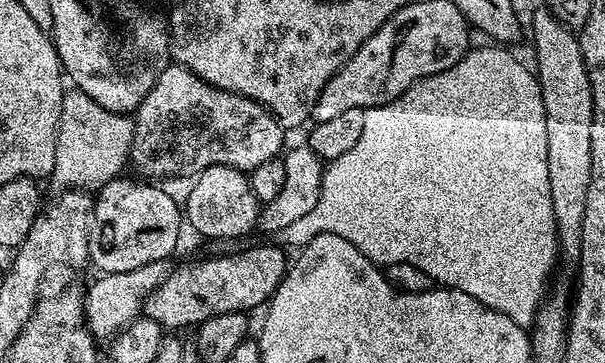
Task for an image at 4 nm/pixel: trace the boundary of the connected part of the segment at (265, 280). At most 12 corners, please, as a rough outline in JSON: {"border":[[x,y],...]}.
{"border":[[258,244],[167,271],[144,314],[193,329],[261,309],[287,249]]}

